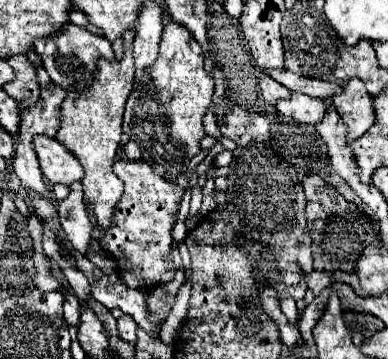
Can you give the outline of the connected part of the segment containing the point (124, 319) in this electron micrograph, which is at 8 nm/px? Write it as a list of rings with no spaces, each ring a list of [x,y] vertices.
[[[122,315],[118,319],[118,335],[130,343],[136,341],[136,321],[130,317],[130,315]]]

